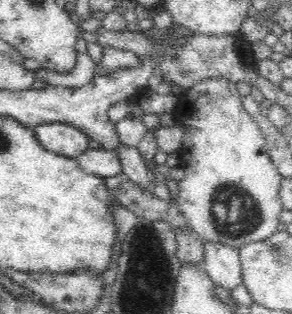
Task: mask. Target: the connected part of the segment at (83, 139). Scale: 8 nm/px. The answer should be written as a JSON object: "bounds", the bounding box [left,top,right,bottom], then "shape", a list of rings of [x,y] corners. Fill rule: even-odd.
{"bounds":[33,123,89,158],"shape":[[[43,123],[33,127],[41,145],[60,156],[76,158],[89,149],[89,138],[76,127],[65,123]]]}

